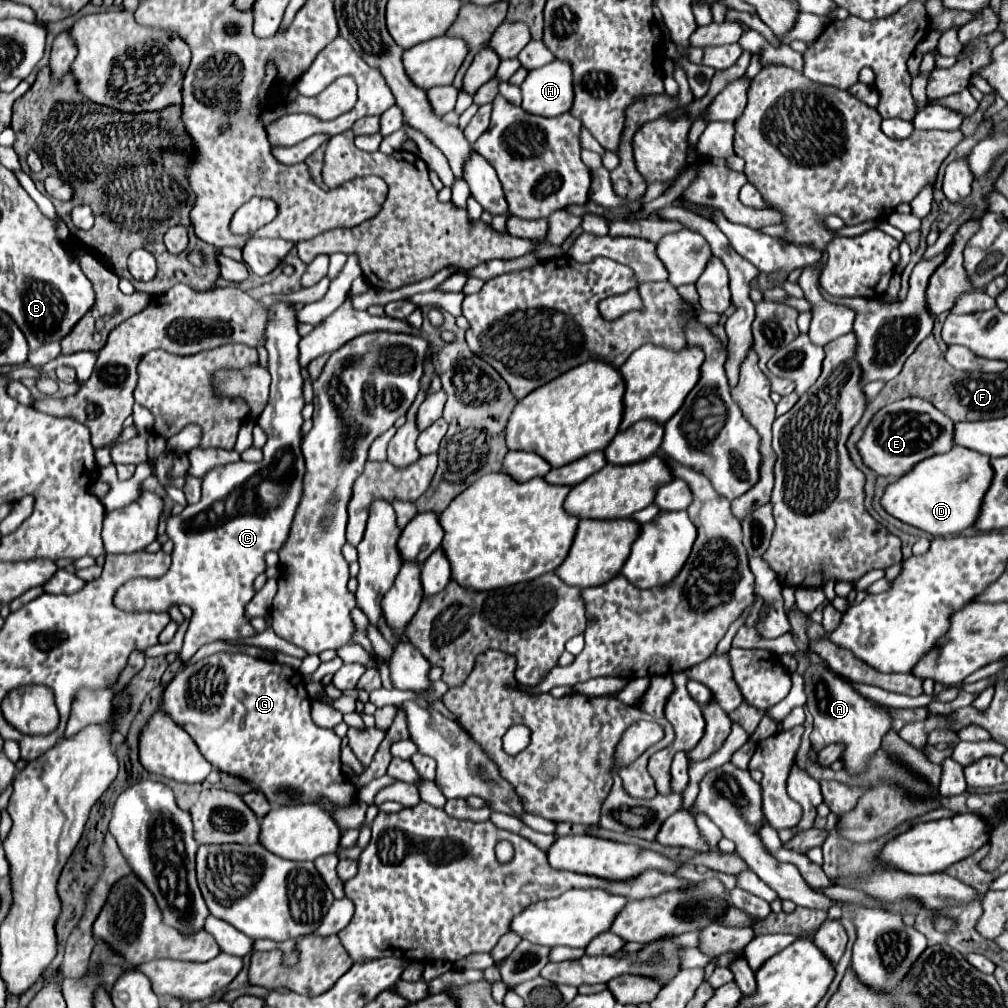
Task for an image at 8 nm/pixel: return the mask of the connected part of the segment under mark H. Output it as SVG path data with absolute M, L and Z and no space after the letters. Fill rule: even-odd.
M554 60L548 66L530 70L522 84L522 108L538 116L560 116L572 108L572 70L568 62Z

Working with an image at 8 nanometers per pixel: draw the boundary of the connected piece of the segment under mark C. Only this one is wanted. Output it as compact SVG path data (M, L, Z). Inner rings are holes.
M276 302L270 306L266 326L266 350L270 354L270 400L258 418L268 434L264 458L260 462L244 462L216 466L202 476L202 498L198 504L186 506L180 518L171 514L166 520L166 534L174 542L172 566L156 580L128 580L118 588L114 604L128 612L168 612L178 626L184 622L178 606L186 604L194 610L188 636L178 654L180 662L214 640L248 638L257 632L248 620L266 616L276 594L276 578L268 578L264 588L256 594L254 580L264 572L264 554L280 550L286 542L292 518L302 496L304 458L300 452L302 426L302 376L298 362L298 322L294 318L294 304ZM174 606L174 608L172 608ZM246 606L246 618L244 618Z

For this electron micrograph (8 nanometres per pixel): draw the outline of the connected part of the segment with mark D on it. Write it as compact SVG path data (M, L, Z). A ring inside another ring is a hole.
M954 446L946 454L922 460L904 478L890 484L882 496L882 506L888 514L932 536L960 534L978 520L984 494L992 484L992 474L994 470L986 454Z

